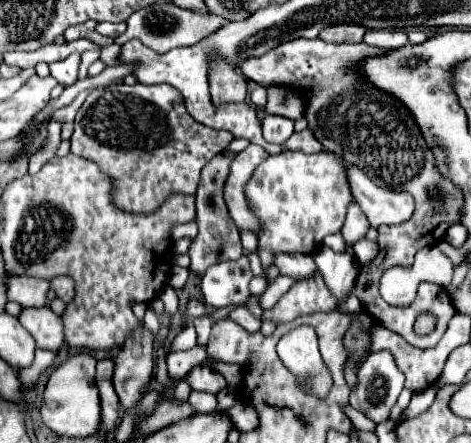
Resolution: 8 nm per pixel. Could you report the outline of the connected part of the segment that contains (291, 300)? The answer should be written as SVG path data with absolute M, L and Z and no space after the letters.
M319 270L301 282L297 282L279 302L273 310L263 312L263 320L273 320L275 324L291 322L297 316L305 316L311 312L329 312L335 308L337 298L331 294L327 284L323 282L323 276Z

